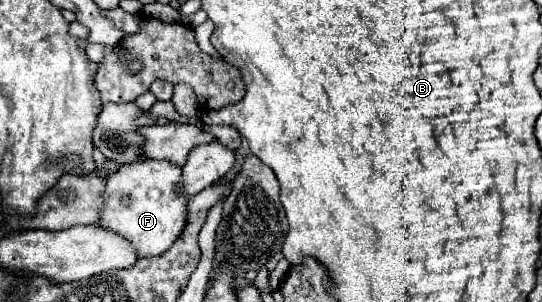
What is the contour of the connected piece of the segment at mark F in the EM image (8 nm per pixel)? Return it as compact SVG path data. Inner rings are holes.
M143 160L121 166L105 180L105 208L99 226L125 236L139 256L161 256L187 224L187 200L181 190L181 166Z

